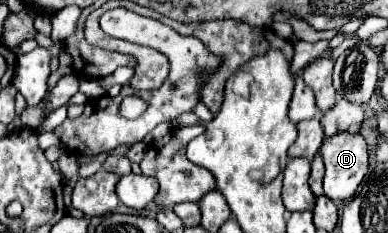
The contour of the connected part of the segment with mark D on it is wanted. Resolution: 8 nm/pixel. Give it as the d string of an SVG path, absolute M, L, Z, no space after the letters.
M337 133L337 135L323 141L319 153L321 153L323 163L325 163L325 177L323 177L325 195L331 201L335 201L337 205L347 203L355 195L359 183L363 181L363 177L369 171L365 139L361 135L357 135L357 133Z

